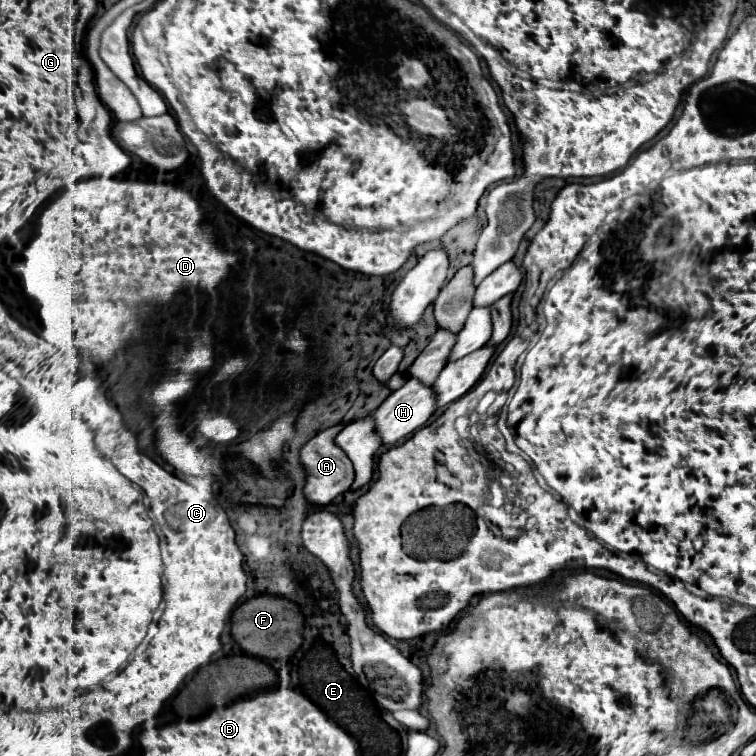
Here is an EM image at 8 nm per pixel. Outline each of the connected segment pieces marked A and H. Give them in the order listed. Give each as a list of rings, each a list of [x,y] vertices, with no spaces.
[[[344,424],[332,426],[320,434],[316,434],[310,442],[306,442],[300,450],[300,462],[306,472],[306,484],[304,484],[304,498],[314,506],[328,506],[338,494],[346,492],[350,484],[354,482],[354,466],[350,464],[350,458],[334,444],[334,436],[344,428]]]
[[[408,378],[406,384],[398,390],[394,390],[372,414],[376,432],[382,438],[384,446],[394,446],[398,440],[414,434],[418,428],[422,428],[434,414],[434,392],[430,392],[430,386],[418,384],[418,380]]]

